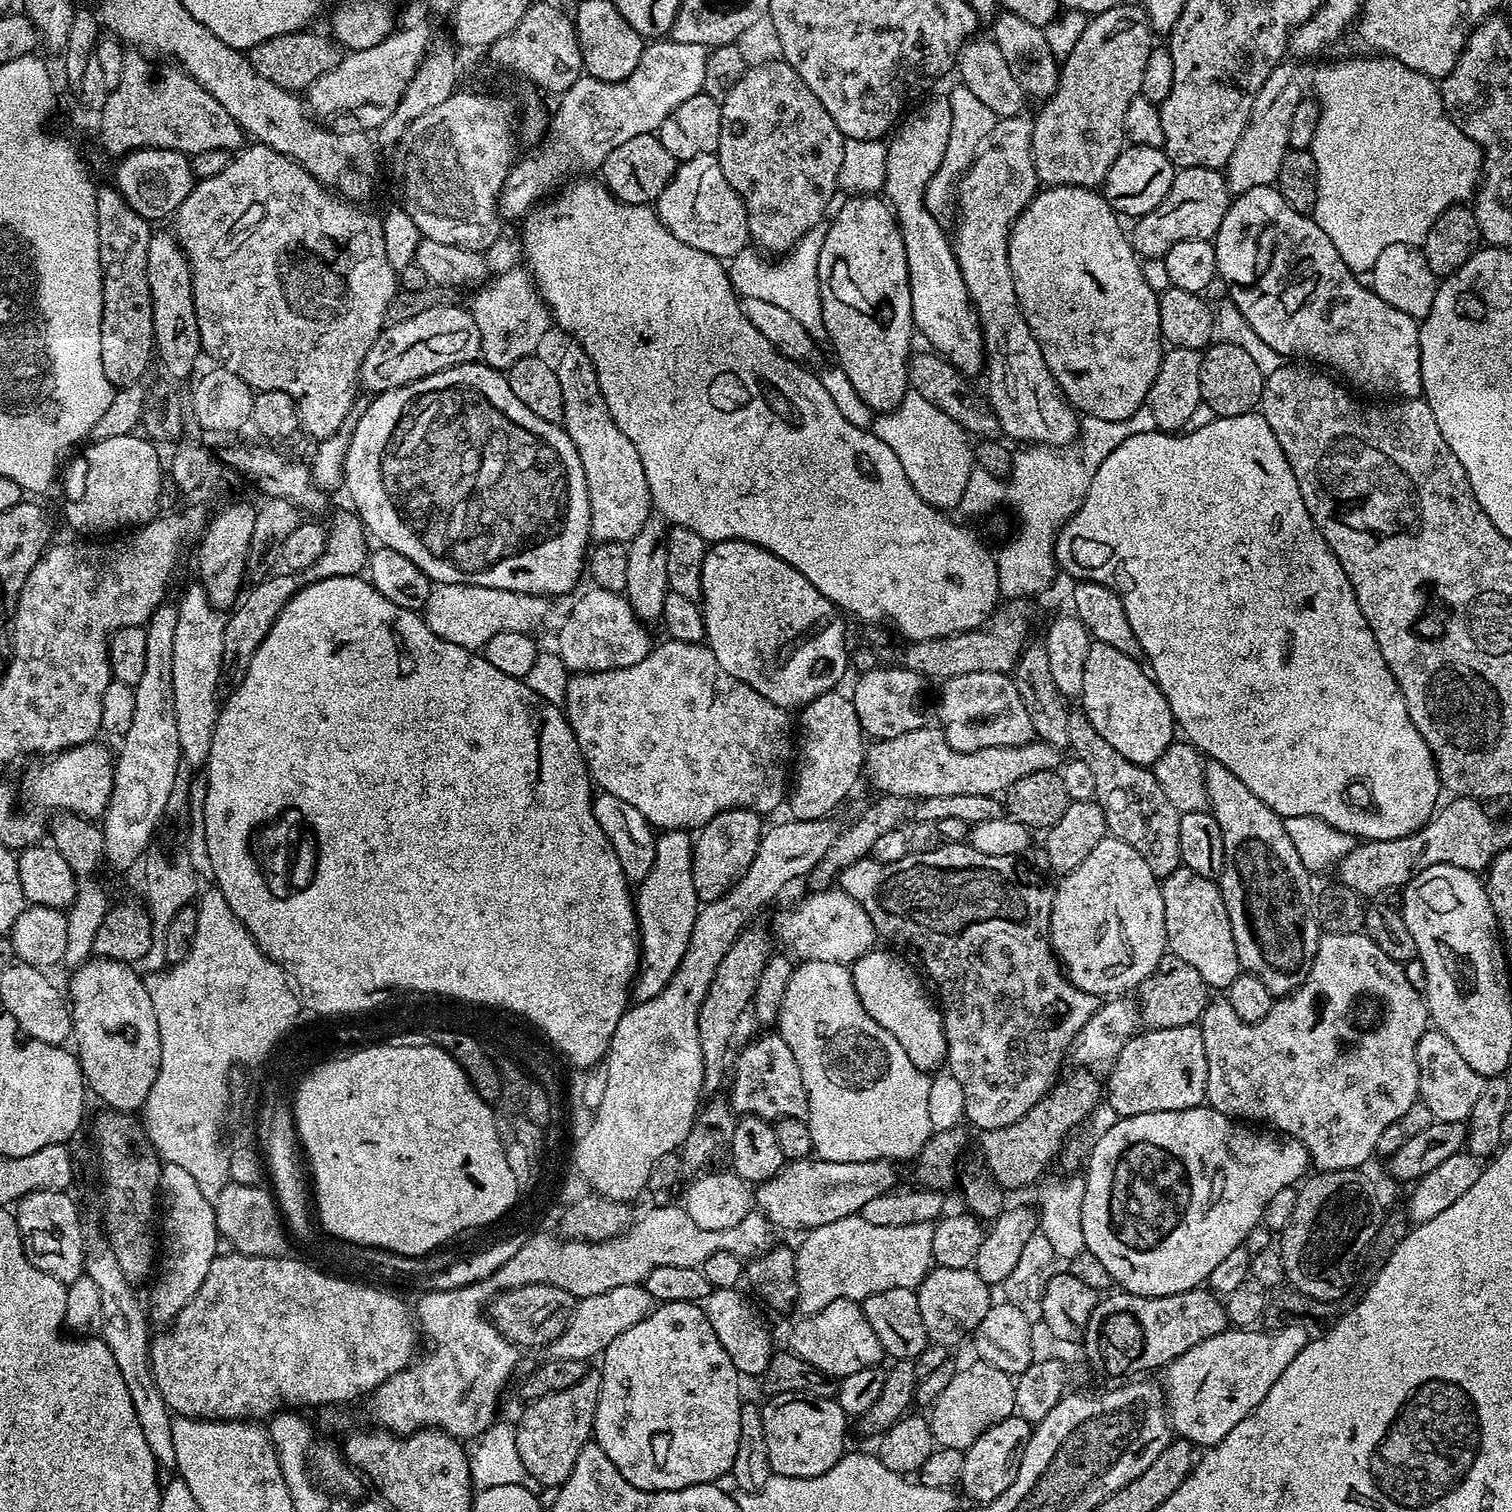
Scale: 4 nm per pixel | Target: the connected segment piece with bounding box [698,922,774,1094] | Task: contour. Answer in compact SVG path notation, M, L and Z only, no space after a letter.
M749 923L737 936L736 941L730 946L730 950L726 950L726 958L722 958L722 962L718 962L718 970L714 974L714 978L710 982L710 990L706 994L706 998L702 1002L702 1006L698 1010L698 1046L702 1046L702 1070L704 1071L704 1090L708 1094L716 1094L721 1091L720 1083L724 1080L724 1071L729 1071L730 1058L728 1062L728 1051L732 1048L732 1035L736 1032L736 1027L740 1024L744 1012L749 1011L752 995L756 992L756 982L760 977L762 970L768 957L770 949L768 947L774 944L774 936L764 924Z

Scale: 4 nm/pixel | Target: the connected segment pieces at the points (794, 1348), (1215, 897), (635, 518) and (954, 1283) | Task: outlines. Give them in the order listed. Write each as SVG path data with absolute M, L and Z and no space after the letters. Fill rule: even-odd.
M835 1300L830 1302L830 1306L822 1306L822 1310L800 1319L804 1320L798 1321L792 1328L790 1350L826 1376L833 1378L849 1376L857 1370L875 1368L881 1363L880 1359L885 1359L886 1353L884 1347L878 1342L878 1334L874 1334L874 1326L870 1326L863 1307L855 1300Z
M1182 866L1174 870L1174 874L1163 877L1160 893L1166 922L1167 951L1182 958L1182 962L1189 966L1194 966L1194 970L1198 970L1198 974L1202 974L1202 978L1208 983L1209 989L1227 990L1234 982L1234 978L1240 976L1242 969L1238 962L1238 950L1234 946L1234 930L1230 930L1230 914L1226 910L1226 902L1220 893L1219 883L1210 878L1202 878L1202 874L1194 874L1194 870Z
M571 346L560 356L560 361L555 361L554 367L558 374L558 386L562 386L562 406L564 407L564 418L562 427L568 433L570 442L574 442L574 450L578 450L578 458L582 462L582 470L586 478L586 490L588 491L588 501L590 502L590 536L596 542L627 542L637 536L639 532L649 523L648 512L650 516L650 509L652 508L652 500L648 497L648 487L646 486L646 476L642 470L642 462L638 458L638 450L634 450L634 444L626 438L626 434L622 434L622 430L618 430L618 426L614 422L614 418L610 414L610 410L606 406L606 402L600 393L598 386L598 378L594 366L590 362L590 358L586 354L586 350L579 346Z
M933 1267L916 1289L918 1308L929 1341L954 1348L967 1335L969 1337L994 1303L991 1292L991 1285L973 1267Z

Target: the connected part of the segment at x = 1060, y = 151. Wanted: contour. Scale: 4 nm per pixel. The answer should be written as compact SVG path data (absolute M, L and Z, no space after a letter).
M1122 2L1110 10L1095 13L1095 15L1085 23L1081 37L1078 38L1078 42L1074 45L1073 52L1065 57L1059 65L1060 77L1058 78L1056 92L1039 105L1041 106L1040 113L1035 113L1032 121L1032 157L1034 158L1036 178L1041 185L1054 188L1058 186L1078 186L1079 188L1090 188L1093 190L1099 189L1101 185L1103 185L1110 166L1114 166L1114 158L1118 158L1118 154L1126 146L1126 137L1124 135L1126 110L1130 106L1132 99L1140 95L1142 74L1146 70L1146 58L1150 58L1154 47L1154 41L1152 41L1152 39L1154 39L1152 26L1148 22L1148 15L1144 13L1143 7L1141 7L1139 3L1128 4L1128 2Z

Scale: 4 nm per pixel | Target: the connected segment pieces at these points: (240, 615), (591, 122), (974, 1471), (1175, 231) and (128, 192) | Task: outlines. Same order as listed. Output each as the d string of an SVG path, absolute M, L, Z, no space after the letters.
M347 511L334 513L332 521L327 522L325 549L313 565L299 574L272 576L269 580L254 585L252 589L249 587L241 595L235 607L227 613L224 633L222 634L222 672L218 685L218 692L221 697L228 697L242 682L244 672L250 666L250 658L256 653L258 646L262 646L262 638L266 638L266 634L270 634L270 626L274 626L284 604L299 588L304 587L305 584L313 584L315 580L358 576L365 571L370 555L369 545L364 545L366 529L355 511Z
M660 38L645 47L634 74L618 82L602 82L585 74L570 90L559 93L556 113L550 116L548 145L533 156L521 160L519 157L508 172L498 201L501 217L523 217L533 207L532 199L542 195L551 184L559 185L572 174L567 172L574 171L576 164L580 168L599 169L614 146L622 146L622 142L638 138L638 134L655 133L666 114L682 106L686 98L703 92L708 53L709 49L697 44Z
M1010 1415L1002 1422L990 1426L969 1448L963 1449L964 1461L959 1487L976 1504L989 1504L998 1494L1010 1490L1014 1478L1018 1478L1018 1466L1022 1466L1022 1454L1032 1437L1033 1425L1026 1418Z
M1182 168L1177 171L1174 182L1170 186L1170 194L1154 206L1145 216L1139 217L1130 228L1132 248L1137 256L1147 258L1156 256L1163 258L1178 242L1187 240L1215 241L1218 226L1222 226L1222 218L1226 218L1226 210L1230 203L1228 181L1225 173L1218 168Z
M137 148L119 157L114 186L136 213L149 222L171 217L192 192L192 161L185 153L165 148Z

